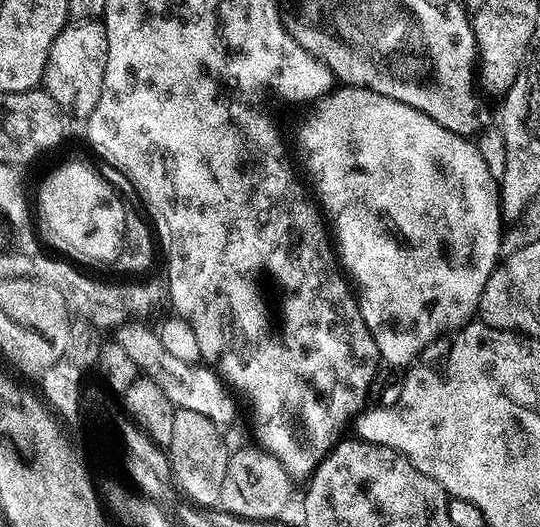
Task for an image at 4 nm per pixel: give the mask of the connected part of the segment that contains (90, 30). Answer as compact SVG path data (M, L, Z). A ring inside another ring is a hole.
M72 21L57 32L48 49L42 78L43 90L60 107L61 112L87 120L98 101L102 73L106 67L106 33L96 21Z

